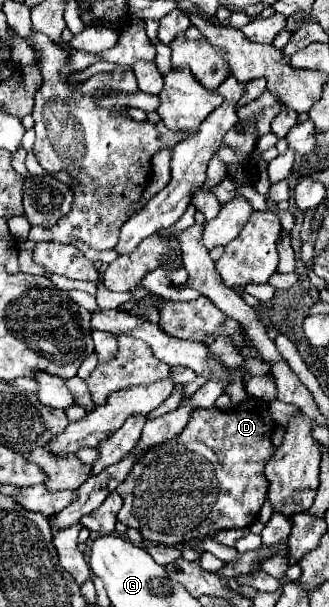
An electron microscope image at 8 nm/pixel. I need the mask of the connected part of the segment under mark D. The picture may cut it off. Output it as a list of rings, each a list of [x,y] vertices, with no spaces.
[[[256,397],[246,399],[242,405],[232,409],[196,409],[190,413],[184,431],[162,445],[148,449],[132,467],[126,481],[116,489],[124,501],[118,513],[118,521],[138,529],[144,539],[170,547],[184,547],[192,539],[204,539],[216,535],[222,529],[244,529],[250,527],[260,513],[262,503],[268,495],[268,481],[264,465],[274,453],[272,433],[276,429],[270,417],[268,403]]]

